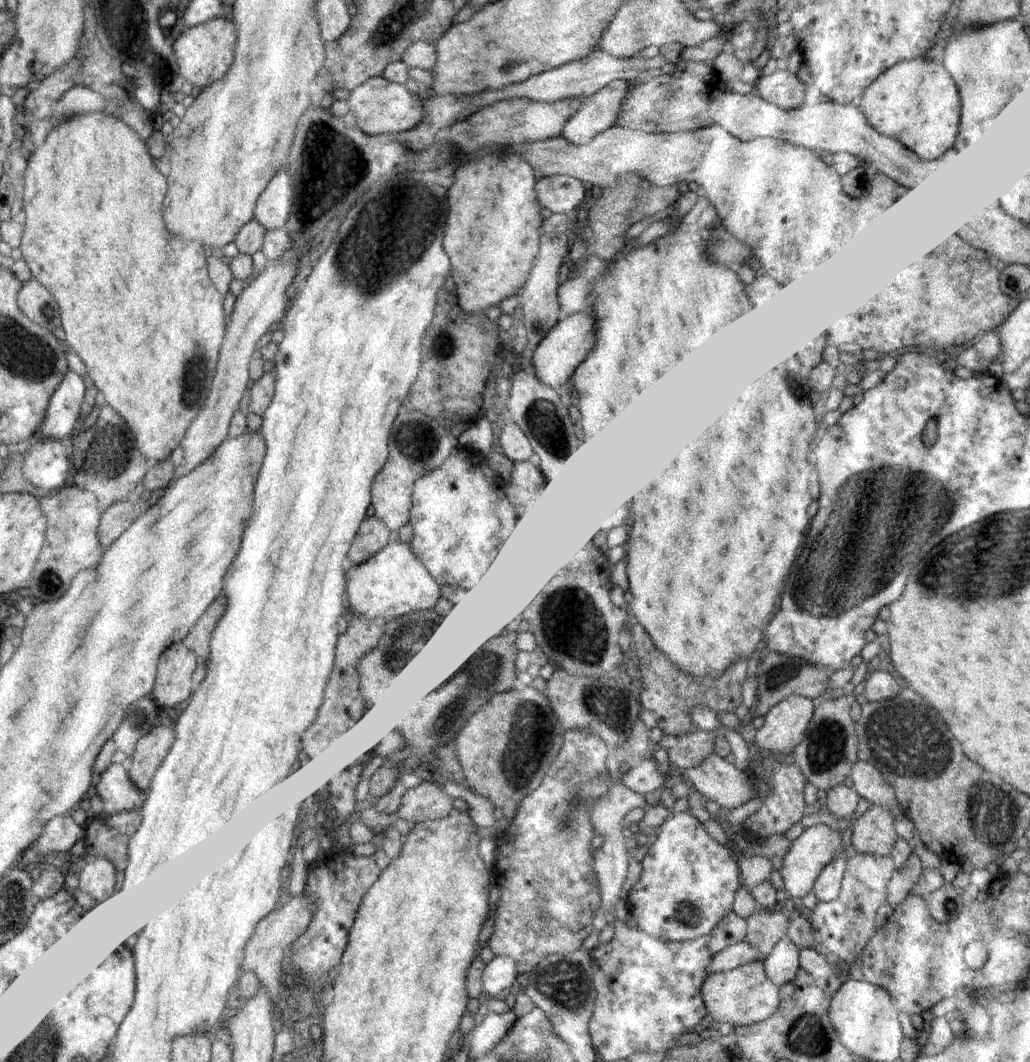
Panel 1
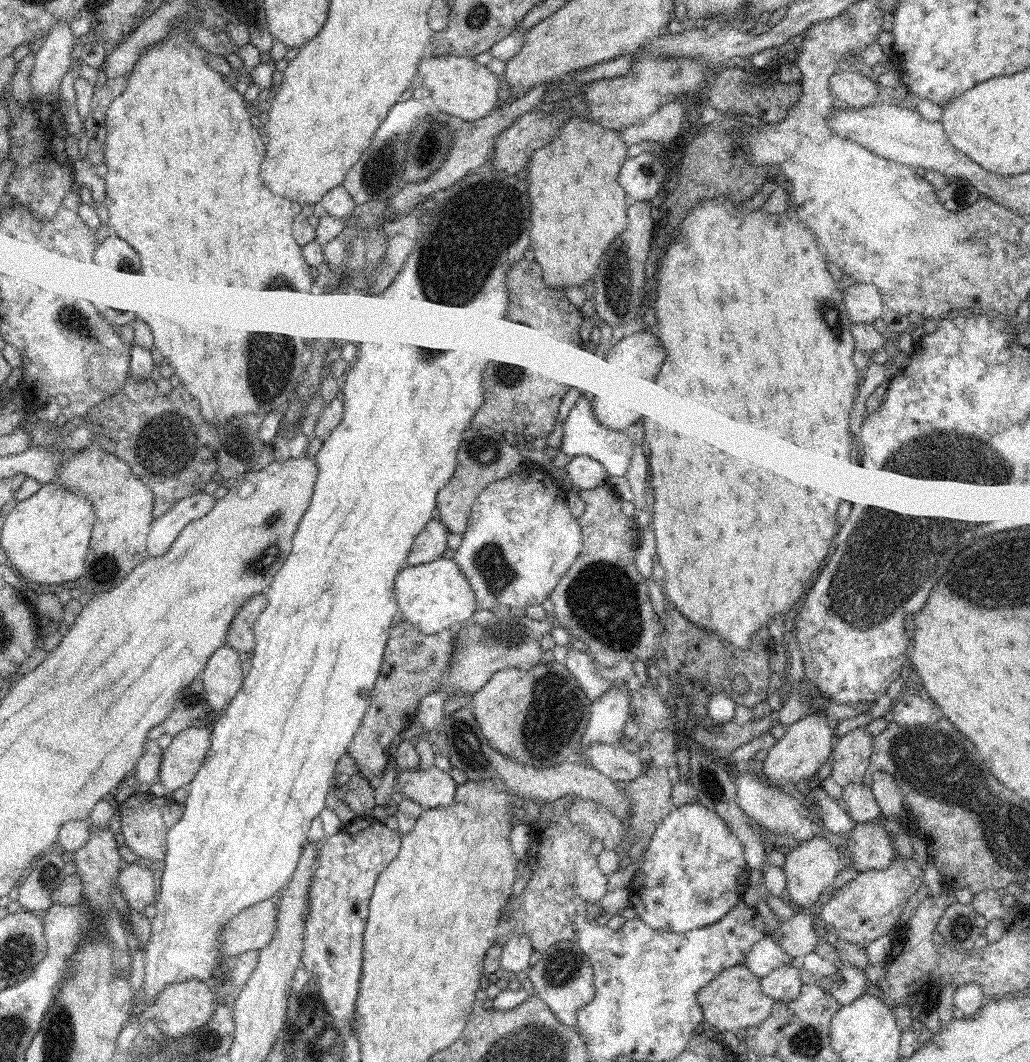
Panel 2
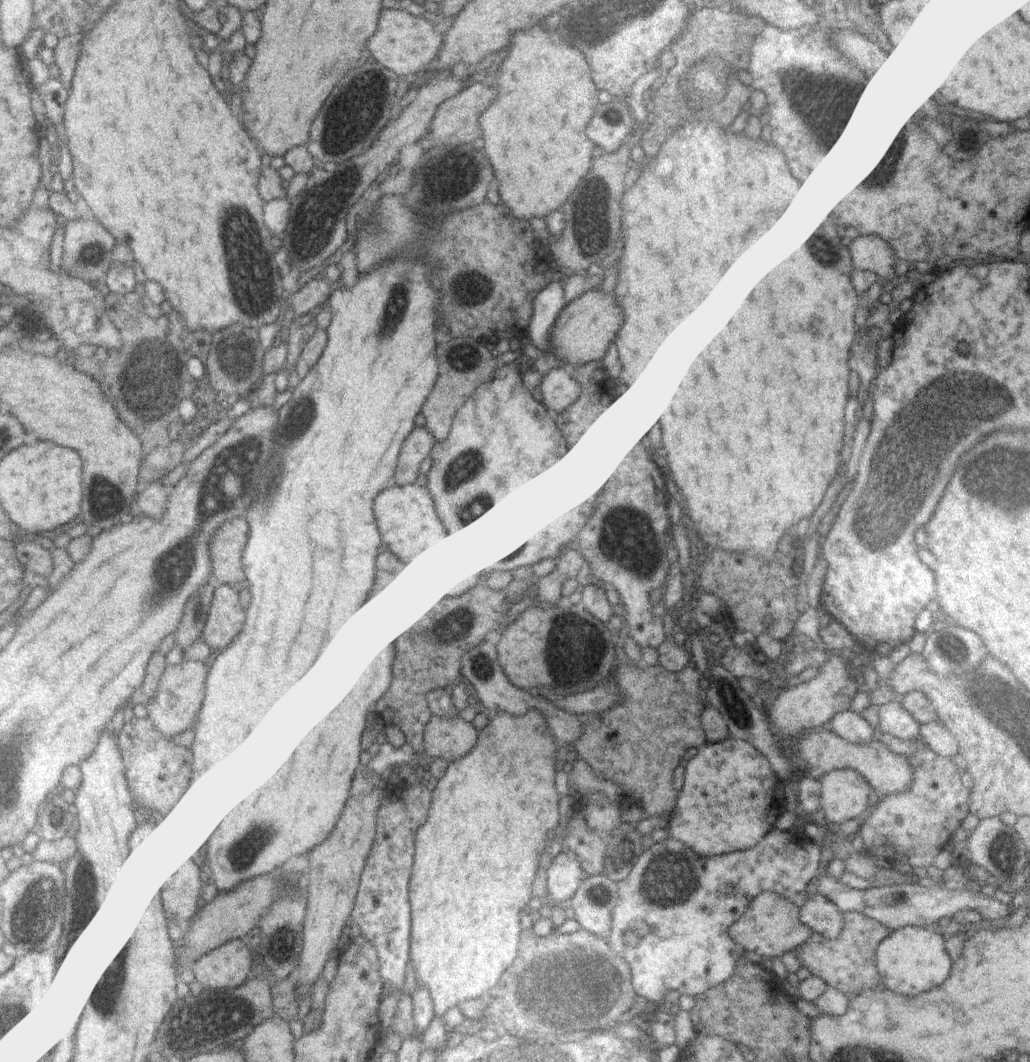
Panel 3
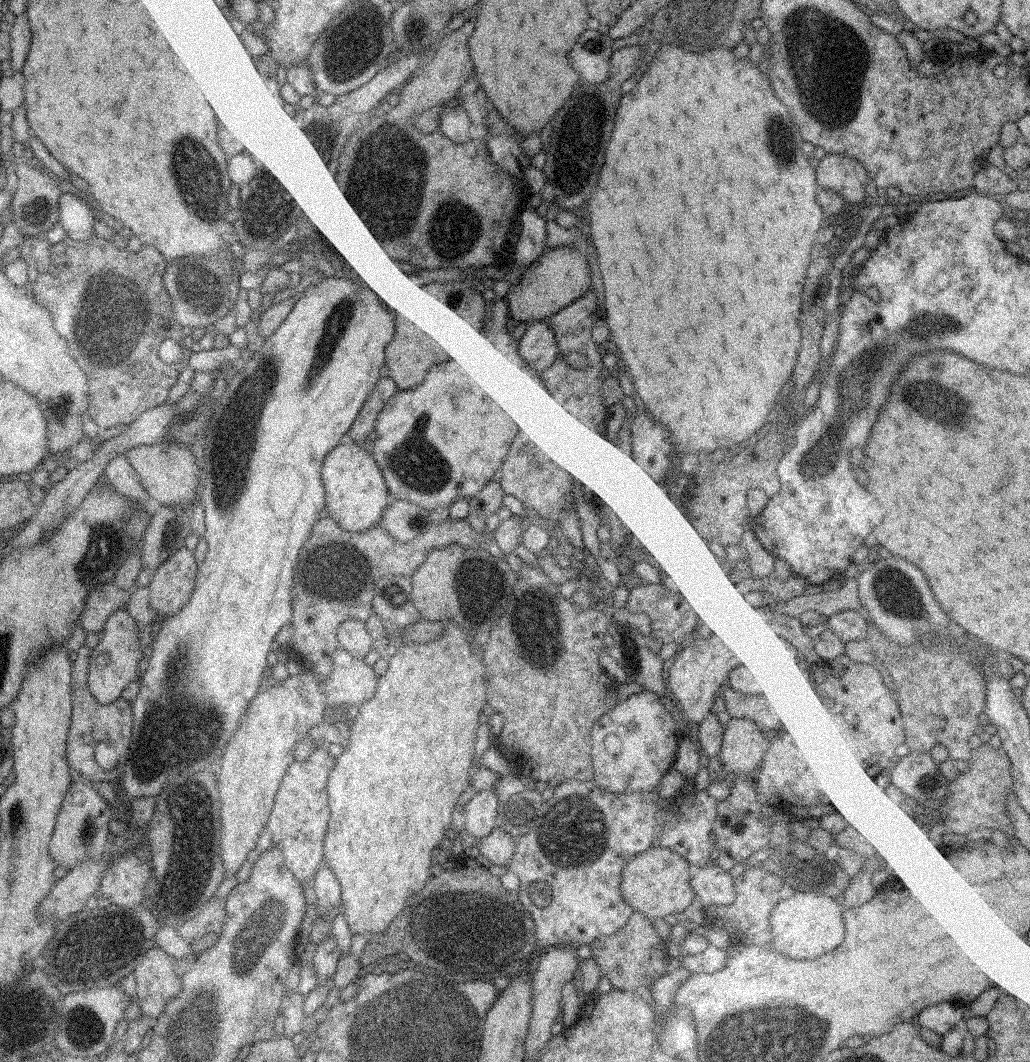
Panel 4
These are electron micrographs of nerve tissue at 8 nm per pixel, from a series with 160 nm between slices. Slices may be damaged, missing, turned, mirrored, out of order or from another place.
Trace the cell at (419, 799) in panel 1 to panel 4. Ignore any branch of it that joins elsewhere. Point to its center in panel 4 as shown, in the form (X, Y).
(261, 752)

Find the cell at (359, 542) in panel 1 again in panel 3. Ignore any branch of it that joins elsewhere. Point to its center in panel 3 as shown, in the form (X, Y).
(420, 446)

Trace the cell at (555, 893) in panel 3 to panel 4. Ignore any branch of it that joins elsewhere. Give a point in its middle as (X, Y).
(481, 808)

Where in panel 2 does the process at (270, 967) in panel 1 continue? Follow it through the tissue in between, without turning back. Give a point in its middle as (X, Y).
(254, 931)

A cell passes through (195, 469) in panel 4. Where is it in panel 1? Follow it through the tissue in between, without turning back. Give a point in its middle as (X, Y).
(199, 639)

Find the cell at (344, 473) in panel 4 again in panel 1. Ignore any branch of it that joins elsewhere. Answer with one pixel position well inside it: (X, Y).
(395, 582)

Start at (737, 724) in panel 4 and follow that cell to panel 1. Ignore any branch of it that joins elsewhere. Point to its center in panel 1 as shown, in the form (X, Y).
(816, 847)

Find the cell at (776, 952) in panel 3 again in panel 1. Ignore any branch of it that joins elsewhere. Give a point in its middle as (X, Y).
(743, 997)

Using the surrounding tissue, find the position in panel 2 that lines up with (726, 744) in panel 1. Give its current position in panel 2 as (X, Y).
(747, 741)

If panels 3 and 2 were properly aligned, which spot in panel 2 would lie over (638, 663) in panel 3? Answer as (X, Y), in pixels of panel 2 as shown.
(612, 725)

